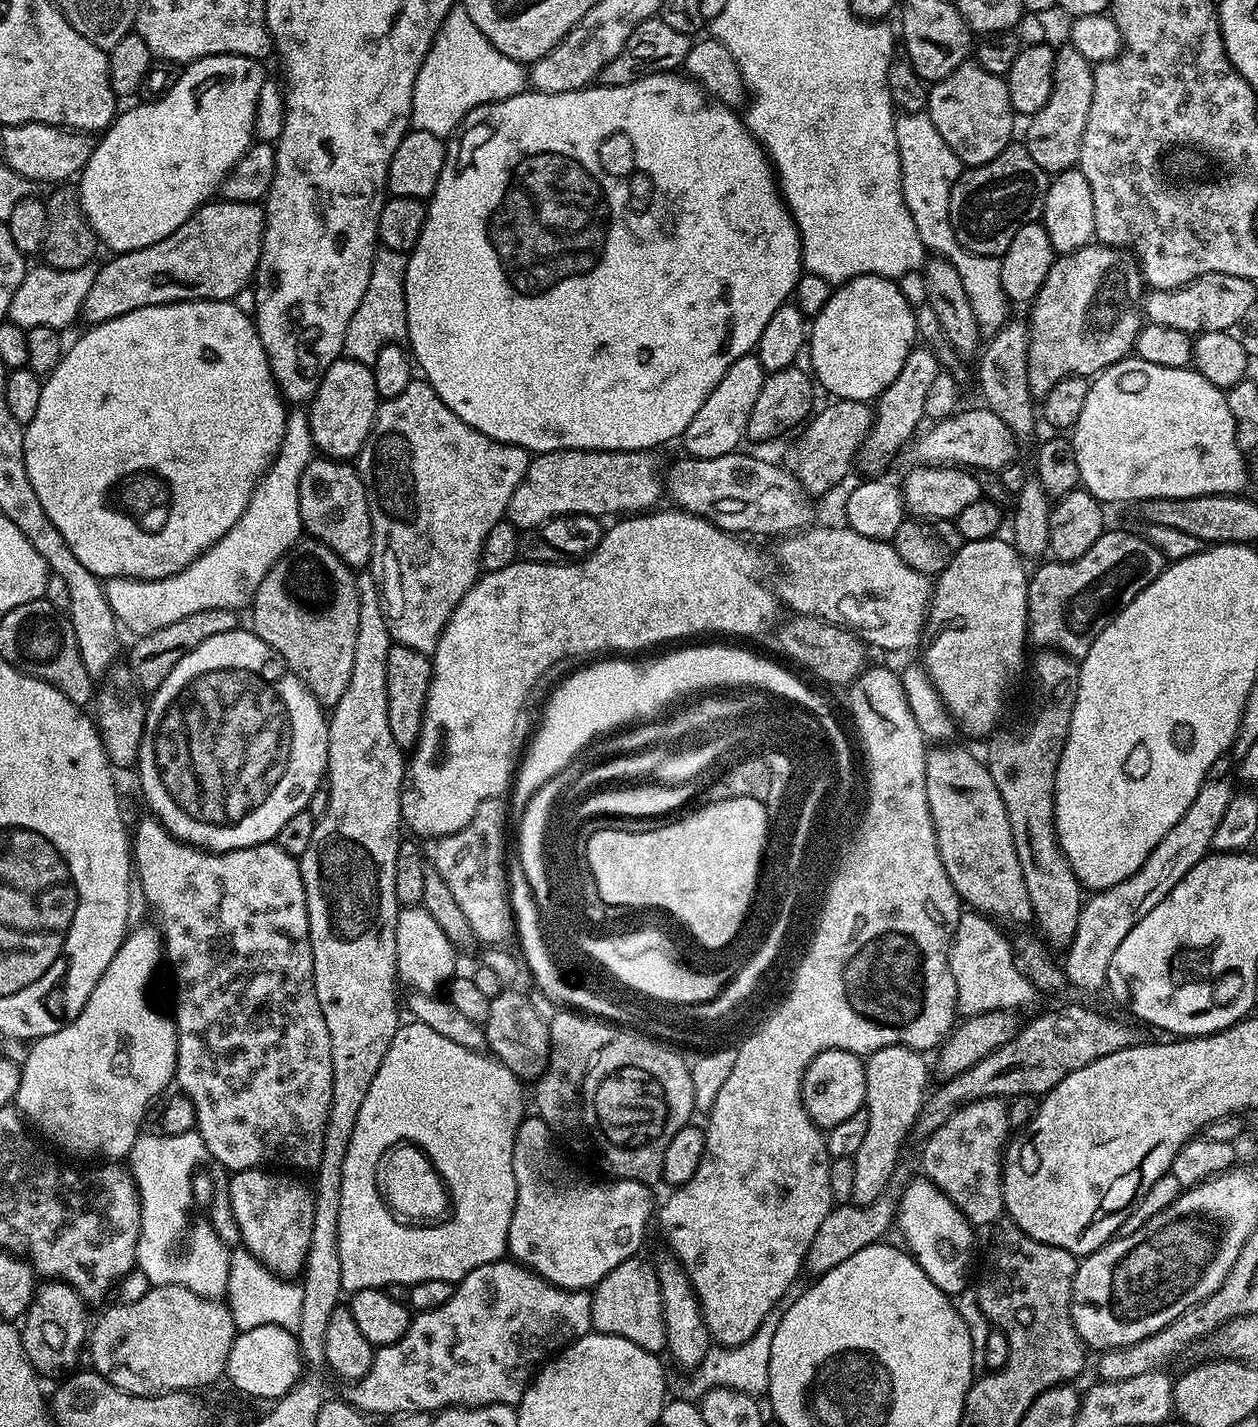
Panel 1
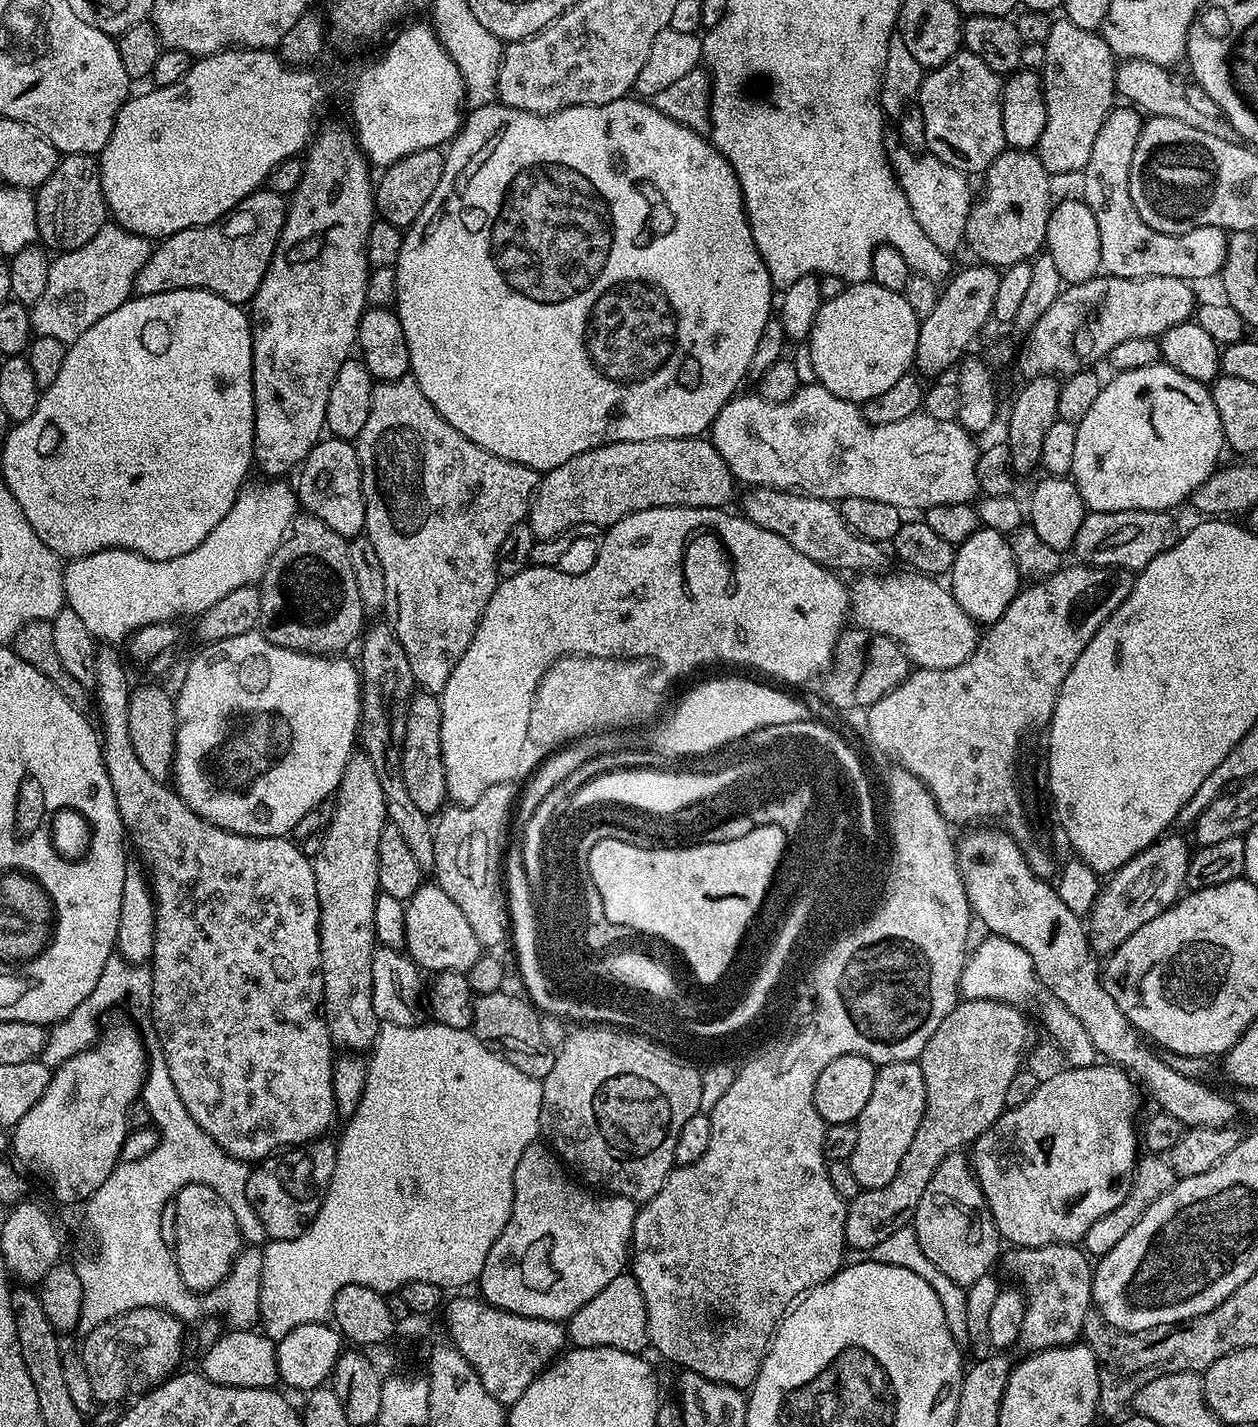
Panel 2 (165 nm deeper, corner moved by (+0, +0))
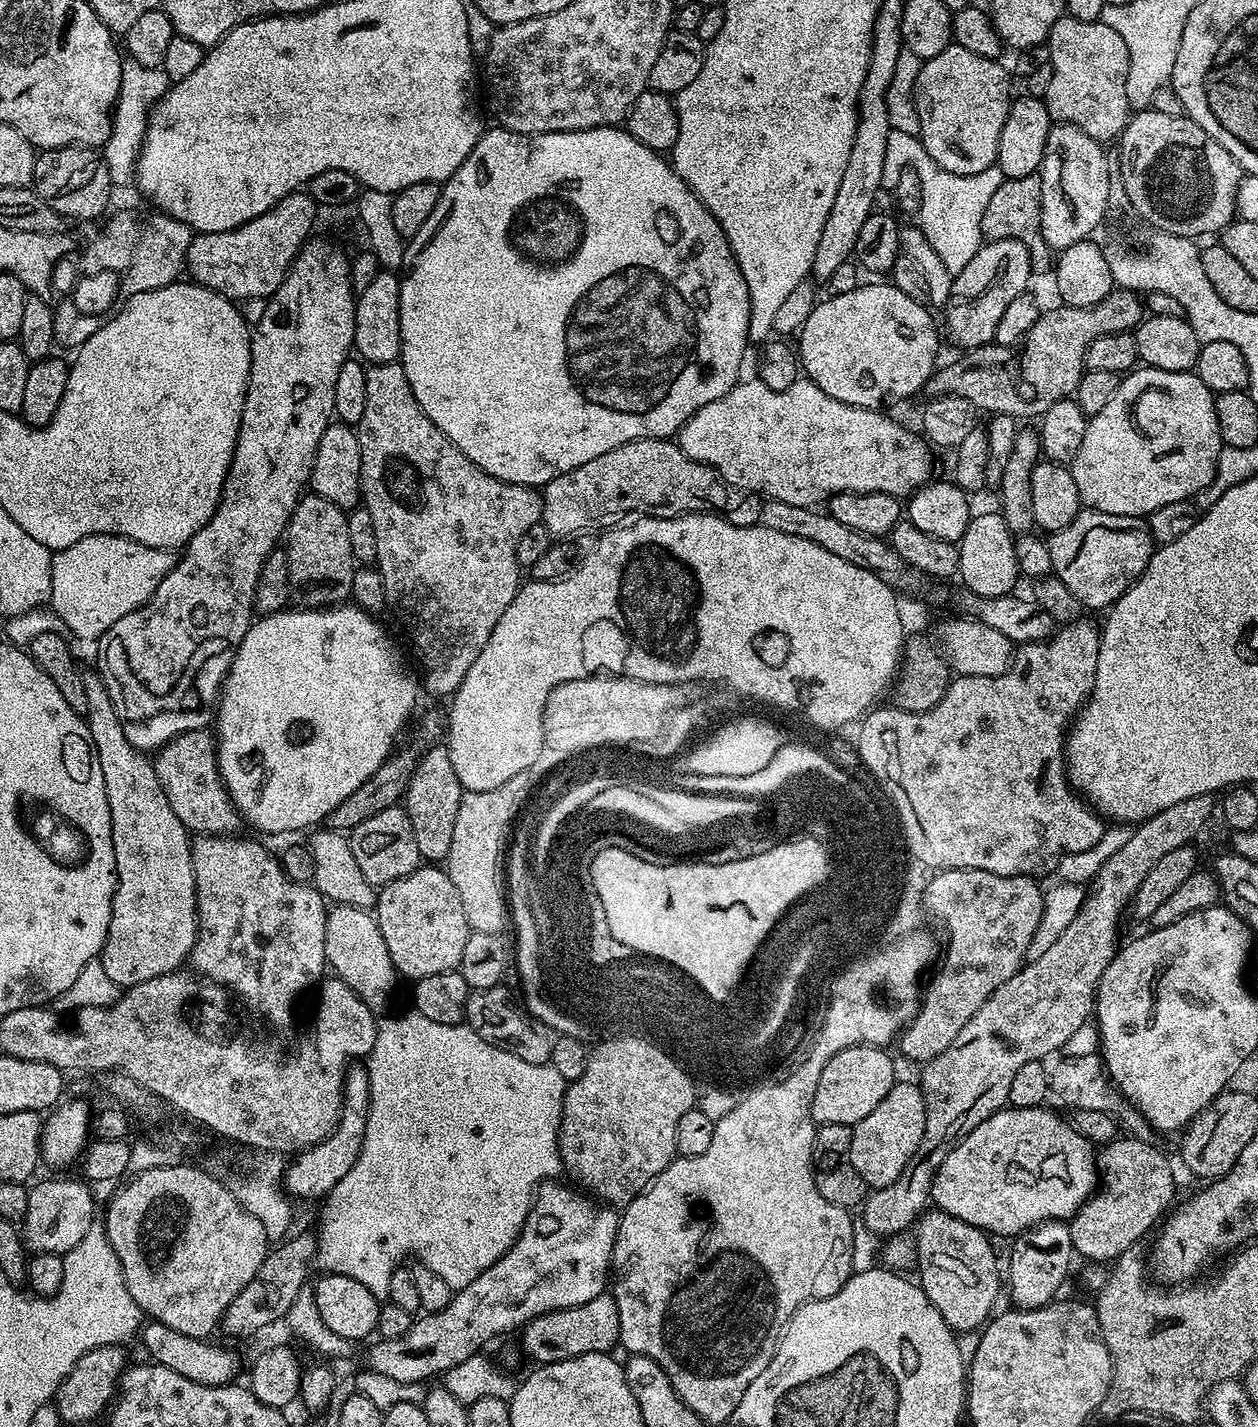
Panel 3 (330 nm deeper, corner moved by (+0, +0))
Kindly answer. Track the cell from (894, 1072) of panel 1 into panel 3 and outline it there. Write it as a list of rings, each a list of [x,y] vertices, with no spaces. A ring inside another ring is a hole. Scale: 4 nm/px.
[[[897,1082],[893,1084],[890,1094],[866,1114],[857,1124],[852,1125],[852,1137],[850,1138],[850,1150],[846,1157],[847,1163],[852,1165],[858,1174],[862,1174],[862,1182],[866,1182],[869,1189],[875,1190],[882,1186],[890,1186],[906,1170],[910,1158],[914,1158],[914,1150],[918,1150],[918,1142],[922,1142],[922,1134],[926,1130],[926,1102],[924,1093],[921,1092],[919,1083],[903,1084]]]

